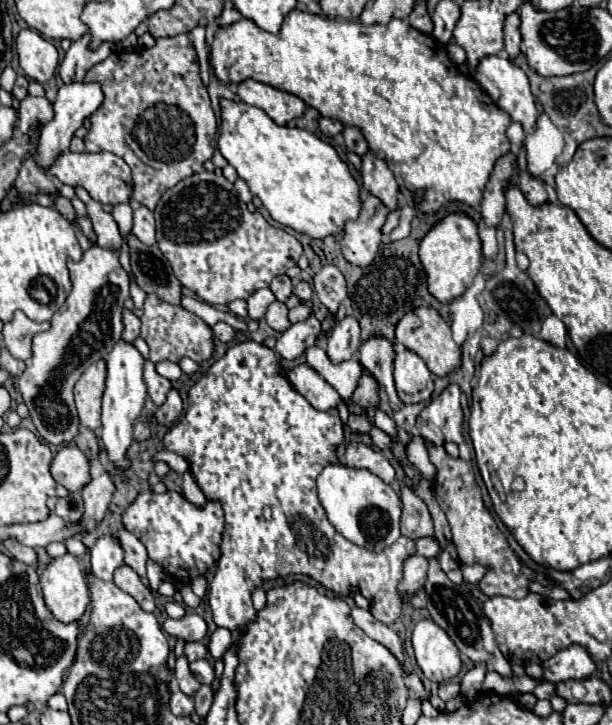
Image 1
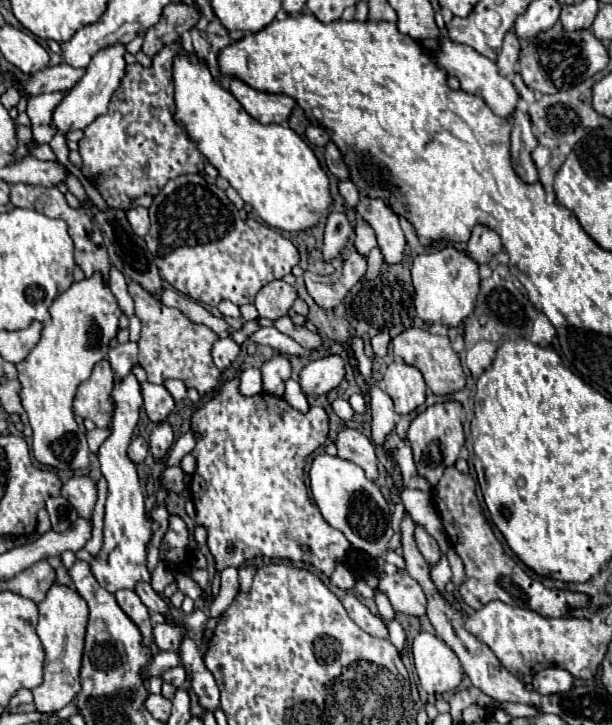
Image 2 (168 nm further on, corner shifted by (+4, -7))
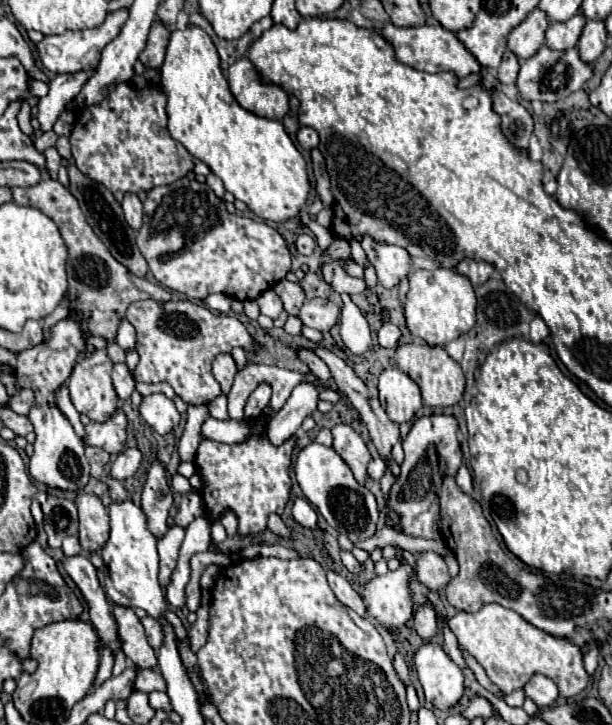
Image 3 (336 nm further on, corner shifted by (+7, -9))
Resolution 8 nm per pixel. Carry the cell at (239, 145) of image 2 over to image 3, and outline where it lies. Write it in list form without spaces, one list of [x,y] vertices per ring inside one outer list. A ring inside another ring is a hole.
[[[188,25],[184,31],[176,29],[170,33],[166,59],[160,67],[160,89],[166,93],[168,131],[174,141],[182,143],[188,153],[206,163],[214,175],[224,181],[226,191],[236,199],[244,201],[258,217],[268,221],[286,221],[298,217],[298,209],[306,205],[310,183],[306,173],[306,161],[286,135],[284,125],[274,119],[258,117],[238,105],[228,89],[228,81],[220,67],[220,55],[208,33],[196,25]]]

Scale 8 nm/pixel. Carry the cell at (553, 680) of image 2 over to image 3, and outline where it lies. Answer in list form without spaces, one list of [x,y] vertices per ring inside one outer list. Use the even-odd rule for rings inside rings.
[[[534,675],[526,685],[524,685],[524,695],[530,697],[538,709],[550,707],[558,699],[558,687],[554,681],[550,681],[544,675]]]

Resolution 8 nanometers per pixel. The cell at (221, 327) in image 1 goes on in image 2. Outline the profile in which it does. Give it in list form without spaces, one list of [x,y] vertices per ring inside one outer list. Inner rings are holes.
[[[217,339],[213,343],[213,363],[225,371],[239,355],[239,345],[233,339]]]

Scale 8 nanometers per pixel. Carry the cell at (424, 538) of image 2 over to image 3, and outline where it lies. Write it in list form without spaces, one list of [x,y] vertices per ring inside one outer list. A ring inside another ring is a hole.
[[[426,551],[418,557],[416,575],[418,575],[418,581],[434,593],[442,591],[450,583],[448,567],[446,567],[444,559],[434,551]]]

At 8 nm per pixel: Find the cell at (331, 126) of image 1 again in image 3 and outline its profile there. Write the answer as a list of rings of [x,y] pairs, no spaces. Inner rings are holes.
[[[300,127],[296,139],[298,139],[300,147],[302,147],[302,149],[308,149],[308,151],[318,145],[318,133],[316,133],[312,127]]]

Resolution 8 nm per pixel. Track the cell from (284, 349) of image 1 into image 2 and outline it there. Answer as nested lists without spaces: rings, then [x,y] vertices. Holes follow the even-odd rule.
[[[277,353],[261,367],[263,373],[263,391],[273,395],[283,395],[285,381],[291,377],[291,361],[283,353]]]

